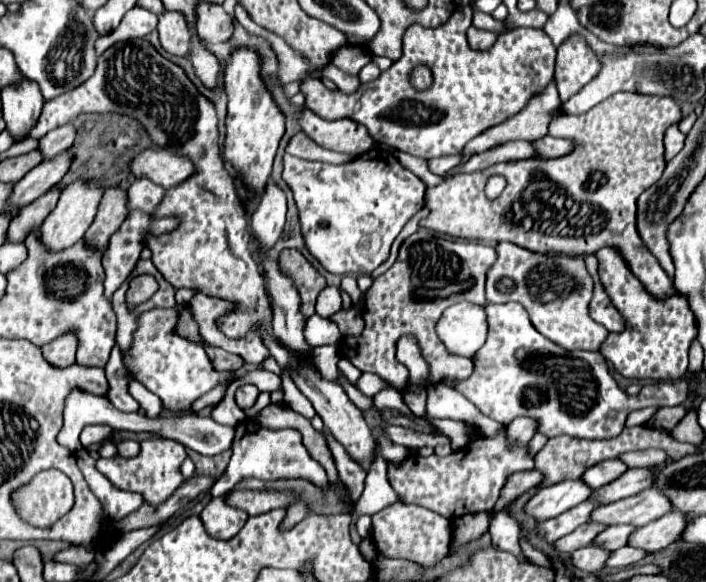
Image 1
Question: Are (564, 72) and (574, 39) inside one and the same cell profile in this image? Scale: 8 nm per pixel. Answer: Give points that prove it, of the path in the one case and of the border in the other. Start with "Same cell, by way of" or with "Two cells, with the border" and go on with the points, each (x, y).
Same cell, by way of (567, 72), (579, 50)

